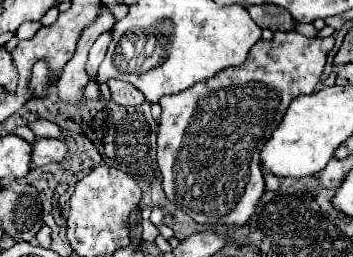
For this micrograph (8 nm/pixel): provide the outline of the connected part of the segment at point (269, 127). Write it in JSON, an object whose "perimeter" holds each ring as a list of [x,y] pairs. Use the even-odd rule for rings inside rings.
{"perimeter":[[[275,31],[271,41],[259,39],[251,47],[243,65],[227,67],[181,93],[161,97],[159,105],[163,115],[157,135],[157,165],[163,175],[163,191],[167,199],[191,215],[191,219],[199,225],[247,225],[265,191],[259,151],[271,137],[273,129],[279,125],[281,115],[285,115],[289,101],[301,93],[315,93],[315,87],[321,81],[327,53],[333,49],[333,45],[333,37],[321,39],[305,37],[297,31]]]}

